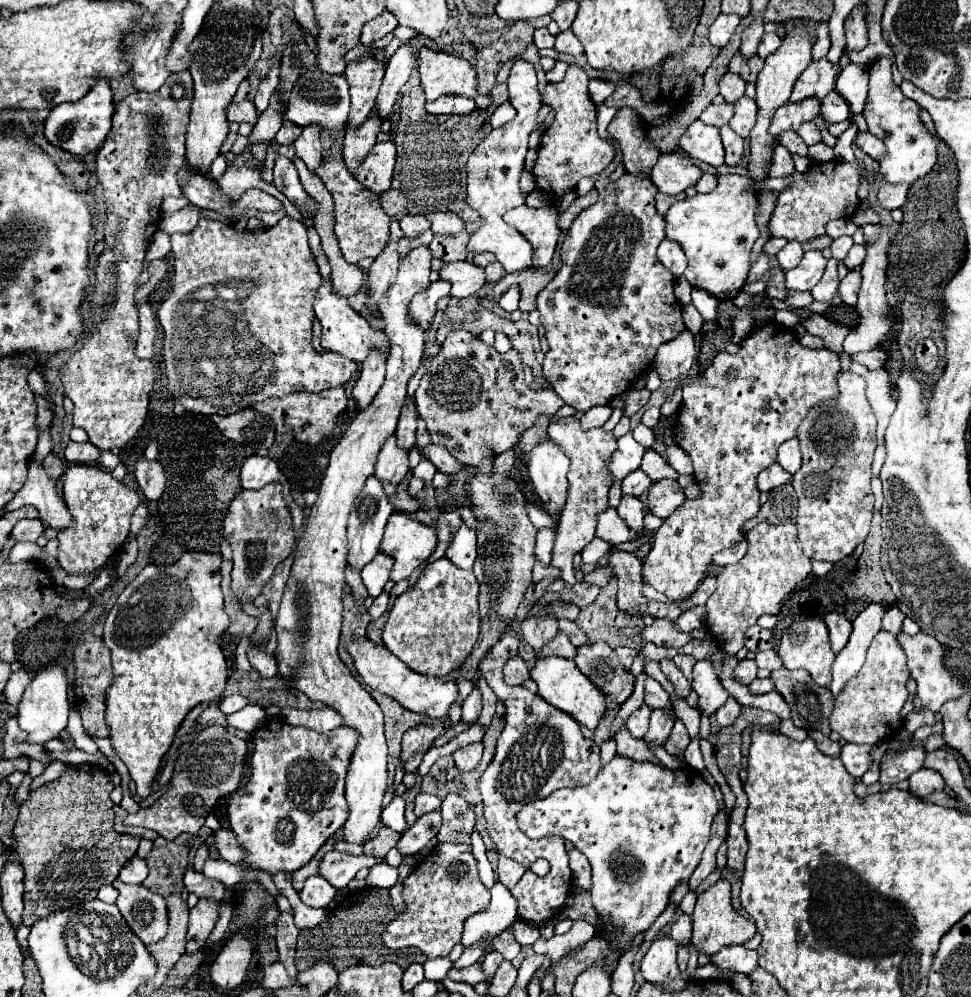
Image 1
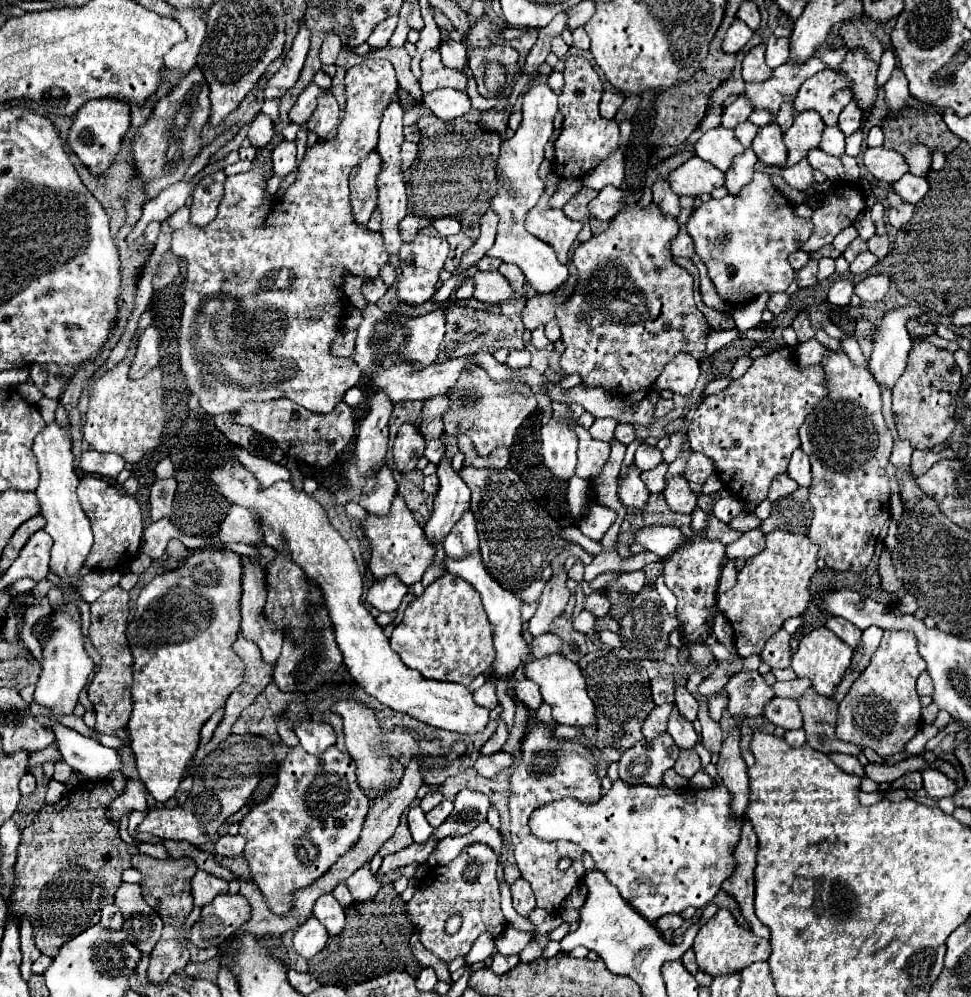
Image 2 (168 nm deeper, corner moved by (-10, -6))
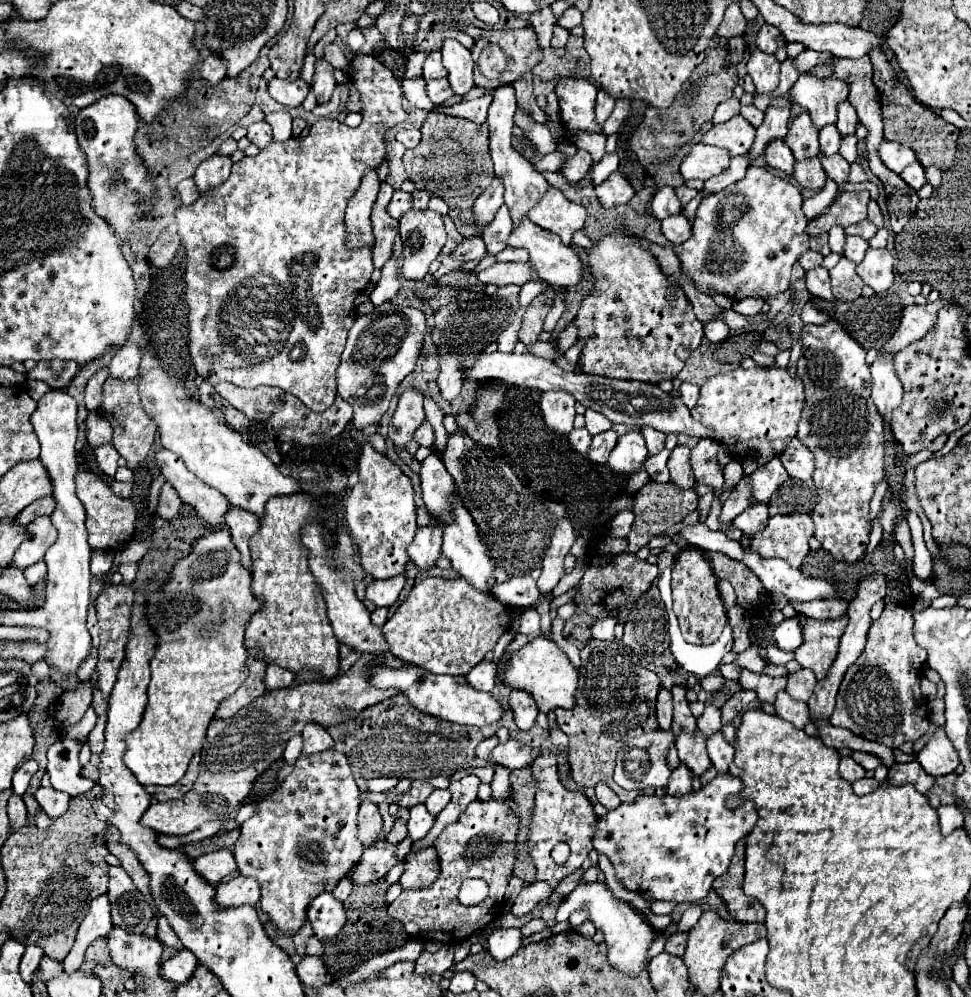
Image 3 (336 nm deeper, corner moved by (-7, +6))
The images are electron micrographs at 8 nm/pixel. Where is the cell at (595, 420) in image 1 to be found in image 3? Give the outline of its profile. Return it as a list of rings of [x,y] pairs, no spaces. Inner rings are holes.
[[[586,410],[586,428],[588,432],[594,436],[594,434],[600,434],[600,432],[606,432],[612,428],[612,422],[600,414],[600,412],[594,412],[594,410]]]

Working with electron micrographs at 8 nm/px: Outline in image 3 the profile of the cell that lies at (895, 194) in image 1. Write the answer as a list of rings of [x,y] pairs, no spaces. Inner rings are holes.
[[[910,164],[900,176],[916,192],[926,184],[926,174],[924,174],[924,168],[920,164]]]

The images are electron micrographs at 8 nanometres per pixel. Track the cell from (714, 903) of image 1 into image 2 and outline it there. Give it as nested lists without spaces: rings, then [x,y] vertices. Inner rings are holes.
[[[719,908],[717,914],[707,920],[697,938],[695,938],[695,944],[693,944],[693,950],[697,954],[697,964],[699,964],[699,970],[705,970],[709,972],[711,976],[721,976],[721,974],[731,974],[731,972],[737,972],[757,960],[767,960],[769,954],[771,954],[771,946],[767,940],[755,936],[753,932],[741,928],[735,920],[735,916],[731,914],[731,910],[727,908]]]

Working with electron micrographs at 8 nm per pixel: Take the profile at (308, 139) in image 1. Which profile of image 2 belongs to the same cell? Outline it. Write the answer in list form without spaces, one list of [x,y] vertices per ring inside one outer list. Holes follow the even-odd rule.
[[[321,96],[317,110],[313,112],[307,128],[317,134],[319,140],[325,140],[329,132],[339,124],[339,104],[333,96]]]

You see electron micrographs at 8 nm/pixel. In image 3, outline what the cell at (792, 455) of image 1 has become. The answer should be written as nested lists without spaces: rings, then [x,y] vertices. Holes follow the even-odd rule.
[[[792,438],[788,442],[788,448],[780,454],[780,460],[792,478],[796,478],[796,480],[810,480],[812,478],[814,454],[798,438]]]

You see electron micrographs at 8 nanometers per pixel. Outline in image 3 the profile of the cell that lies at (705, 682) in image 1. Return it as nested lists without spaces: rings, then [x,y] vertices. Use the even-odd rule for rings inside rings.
[[[714,734],[708,740],[708,754],[710,754],[710,760],[712,760],[716,772],[724,774],[724,772],[728,772],[728,766],[734,760],[734,746],[730,742],[726,742],[722,734]]]

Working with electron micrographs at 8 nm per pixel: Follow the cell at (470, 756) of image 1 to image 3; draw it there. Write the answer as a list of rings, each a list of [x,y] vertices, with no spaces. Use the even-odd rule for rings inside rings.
[[[508,740],[506,744],[498,744],[492,752],[496,764],[504,764],[510,770],[520,770],[526,766],[532,766],[532,760],[536,758],[538,750],[520,744],[518,740]]]

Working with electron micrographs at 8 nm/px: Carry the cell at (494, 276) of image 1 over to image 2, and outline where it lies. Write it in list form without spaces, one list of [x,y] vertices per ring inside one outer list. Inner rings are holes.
[[[501,264],[501,266],[499,266],[499,272],[509,280],[511,288],[513,288],[515,292],[519,292],[519,290],[523,288],[525,276],[523,276],[523,272],[519,270],[519,266],[515,266],[515,264]]]

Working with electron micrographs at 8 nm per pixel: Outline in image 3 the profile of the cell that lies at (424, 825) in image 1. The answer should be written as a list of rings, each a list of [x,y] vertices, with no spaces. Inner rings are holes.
[[[410,838],[402,840],[400,844],[388,844],[386,840],[382,840],[382,842],[376,842],[374,846],[364,848],[362,860],[350,874],[352,884],[360,886],[360,884],[370,884],[374,880],[384,878],[392,866],[404,860],[410,848],[412,848]]]

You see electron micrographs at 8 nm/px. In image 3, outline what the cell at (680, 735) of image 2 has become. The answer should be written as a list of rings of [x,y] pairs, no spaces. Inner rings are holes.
[[[682,732],[676,740],[676,748],[678,748],[680,760],[690,768],[694,778],[702,776],[712,766],[706,750],[706,740],[694,740],[692,734]]]

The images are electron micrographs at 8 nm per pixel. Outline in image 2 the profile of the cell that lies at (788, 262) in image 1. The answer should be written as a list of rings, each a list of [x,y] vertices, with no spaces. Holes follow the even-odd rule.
[[[809,260],[809,264],[805,264],[801,270],[797,270],[797,286],[799,288],[807,288],[807,286],[813,286],[817,280],[815,280],[815,274],[817,274],[817,260]]]

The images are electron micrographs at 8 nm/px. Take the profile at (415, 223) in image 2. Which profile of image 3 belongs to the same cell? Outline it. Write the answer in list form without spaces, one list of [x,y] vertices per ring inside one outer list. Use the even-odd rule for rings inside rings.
[[[396,190],[394,196],[392,196],[392,200],[390,200],[390,204],[388,204],[388,214],[398,220],[410,208],[412,208],[412,196],[410,196],[410,192]]]

